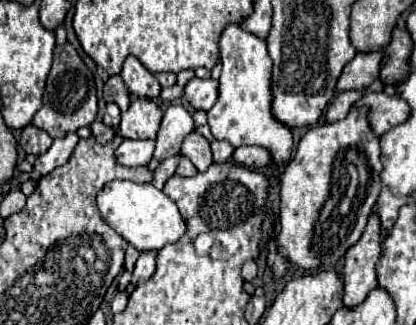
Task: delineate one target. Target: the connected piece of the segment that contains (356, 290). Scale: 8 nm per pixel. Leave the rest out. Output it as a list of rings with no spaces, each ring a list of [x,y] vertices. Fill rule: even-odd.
[[[373,213],[361,239],[347,251],[343,265],[343,307],[357,307],[377,287],[375,263],[381,257],[379,217]]]

